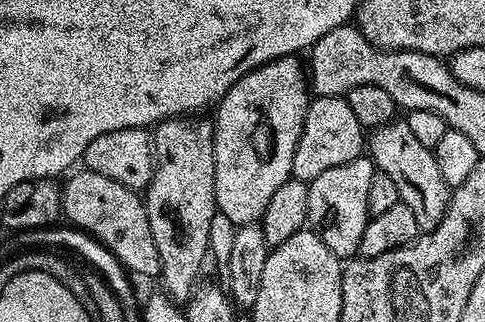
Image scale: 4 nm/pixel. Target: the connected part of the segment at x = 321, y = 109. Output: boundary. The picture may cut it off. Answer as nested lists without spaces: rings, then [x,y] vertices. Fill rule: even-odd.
[[[316,95],[306,109],[302,133],[298,137],[298,149],[294,149],[292,178],[309,184],[322,177],[326,169],[346,165],[346,161],[361,158],[366,151],[366,129],[354,117],[347,98],[343,95]]]

